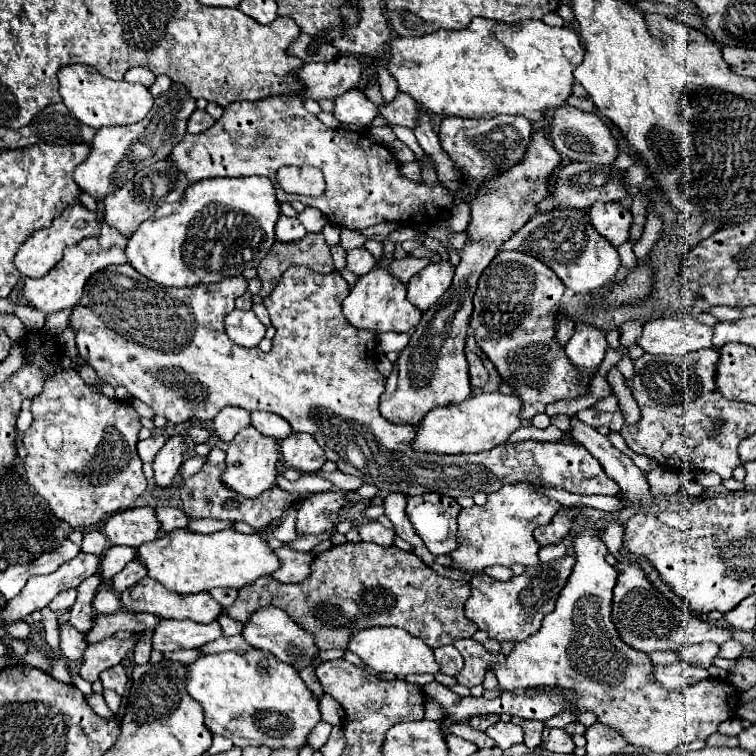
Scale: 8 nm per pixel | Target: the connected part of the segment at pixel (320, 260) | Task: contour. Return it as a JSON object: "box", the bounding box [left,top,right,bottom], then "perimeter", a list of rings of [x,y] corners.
{"box":[257,233,335,298],"perimeter":[[[307,233],[299,242],[275,242],[267,258],[257,266],[257,276],[261,278],[261,296],[267,298],[283,270],[293,264],[307,264],[315,272],[327,274],[335,268],[329,244],[322,233]]]}

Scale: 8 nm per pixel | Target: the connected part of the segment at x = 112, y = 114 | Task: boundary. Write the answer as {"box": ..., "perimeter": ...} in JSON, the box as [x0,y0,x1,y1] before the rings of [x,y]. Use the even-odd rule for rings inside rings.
{"box":[57,64,153,130],"perimeter":[[[69,64],[57,72],[59,78],[59,94],[63,104],[87,126],[99,130],[105,126],[125,126],[141,122],[153,106],[153,96],[147,88],[139,88],[139,84],[127,84],[125,80],[111,80],[101,76],[95,68],[87,64]]]}

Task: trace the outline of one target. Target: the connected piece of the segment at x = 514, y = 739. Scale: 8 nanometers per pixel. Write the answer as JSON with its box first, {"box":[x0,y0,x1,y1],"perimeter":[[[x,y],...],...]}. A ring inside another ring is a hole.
{"box":[485,720,523,750],"perimeter":[[[499,720],[491,728],[487,728],[485,734],[489,738],[493,738],[495,744],[499,748],[503,748],[503,750],[507,750],[513,744],[521,744],[523,742],[523,728],[517,726],[517,724],[513,724],[513,722],[501,722]]]}

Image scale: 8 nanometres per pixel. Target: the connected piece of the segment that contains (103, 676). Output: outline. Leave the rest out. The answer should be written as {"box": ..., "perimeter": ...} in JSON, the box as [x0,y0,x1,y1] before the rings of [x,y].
{"box":[99,664,127,694],"perimeter":[[[117,664],[117,666],[111,666],[111,668],[103,670],[103,672],[99,674],[99,680],[101,680],[103,688],[115,690],[117,694],[123,694],[123,692],[125,692],[127,674],[125,674],[125,668],[123,668],[121,664]]]}

